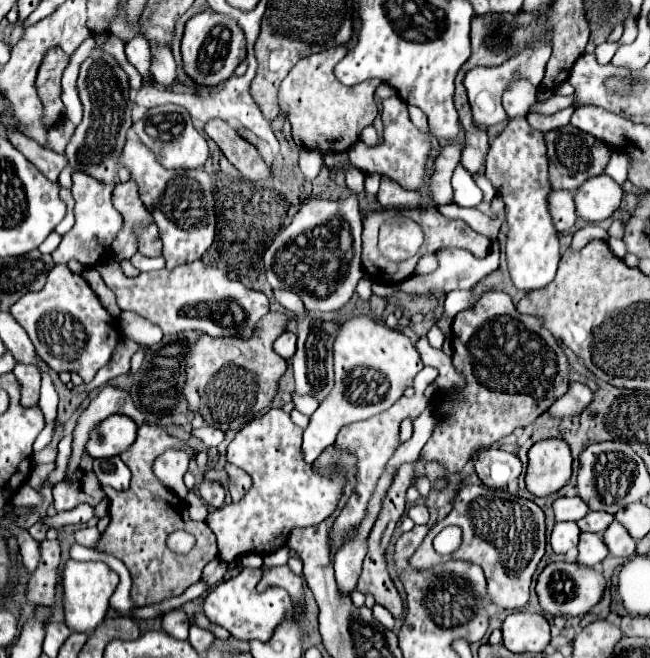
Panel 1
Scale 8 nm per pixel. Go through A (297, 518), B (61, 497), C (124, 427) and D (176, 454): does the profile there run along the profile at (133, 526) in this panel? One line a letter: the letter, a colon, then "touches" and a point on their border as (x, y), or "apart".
A: touches (214, 536)
B: touches (105, 493)
C: touches (132, 443)
D: touches (160, 480)

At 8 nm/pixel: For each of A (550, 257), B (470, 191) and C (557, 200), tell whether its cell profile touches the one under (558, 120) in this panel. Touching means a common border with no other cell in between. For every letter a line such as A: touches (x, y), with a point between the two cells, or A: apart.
A: touches (534, 127)
B: apart
C: apart

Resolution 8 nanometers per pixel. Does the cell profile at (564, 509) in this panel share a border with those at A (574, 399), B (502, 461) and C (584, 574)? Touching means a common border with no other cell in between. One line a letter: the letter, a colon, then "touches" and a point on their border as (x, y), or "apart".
A: apart
B: apart
C: apart

